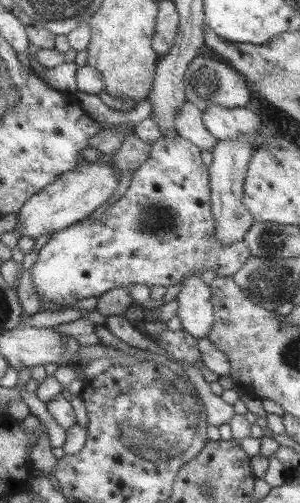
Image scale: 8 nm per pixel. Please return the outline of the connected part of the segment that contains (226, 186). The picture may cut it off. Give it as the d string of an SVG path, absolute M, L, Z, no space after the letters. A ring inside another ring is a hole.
M239 135L237 140L221 140L211 150L211 164L209 164L212 187L212 215L215 216L215 236L222 244L241 241L245 232L253 224L253 217L247 207L241 202L242 184L247 166L254 153L251 135Z

